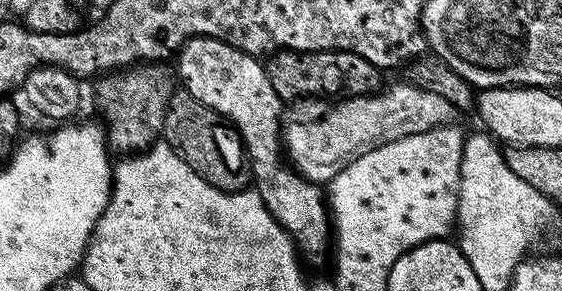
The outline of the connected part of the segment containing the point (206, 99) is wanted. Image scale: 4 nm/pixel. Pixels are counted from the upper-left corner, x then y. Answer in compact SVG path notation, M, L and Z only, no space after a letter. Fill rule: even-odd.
M193 37L187 41L177 54L177 61L176 73L181 88L237 127L246 146L253 188L258 190L279 225L294 238L295 246L303 254L322 253L325 249L327 252L332 245L328 205L323 190L321 193L315 182L306 181L284 160L280 136L284 103L268 79L265 64L259 58L249 57L244 51L211 37Z

